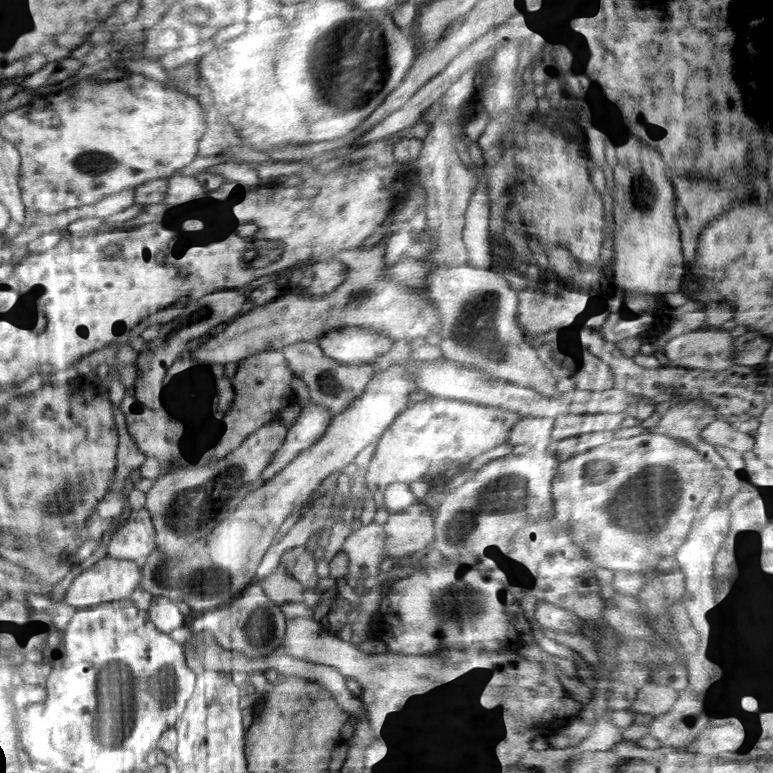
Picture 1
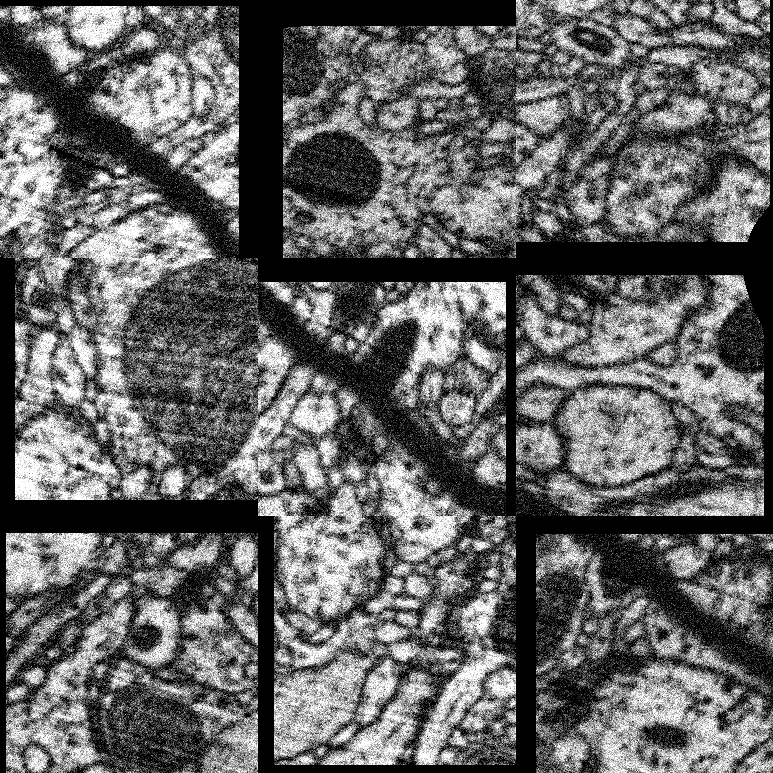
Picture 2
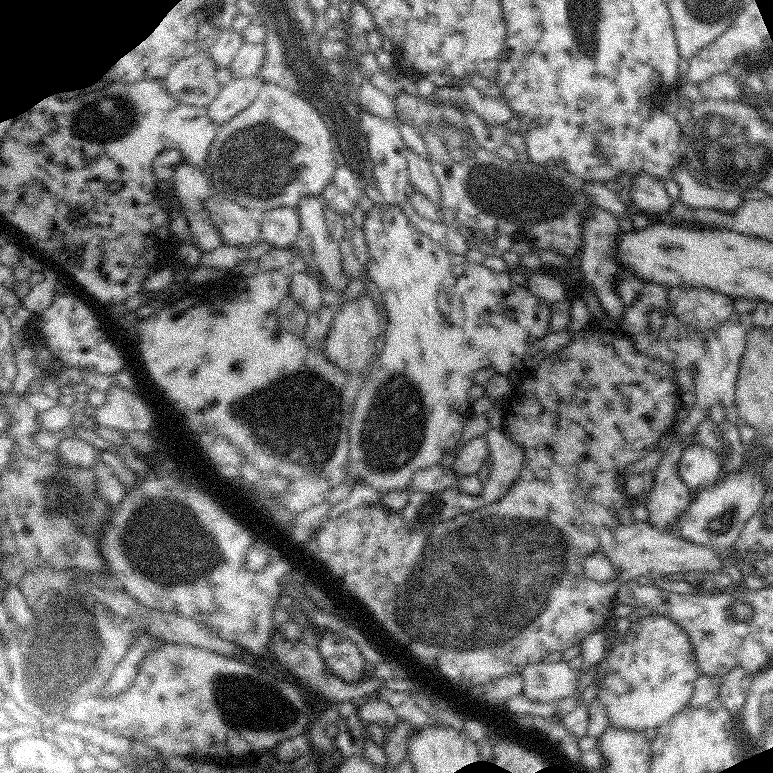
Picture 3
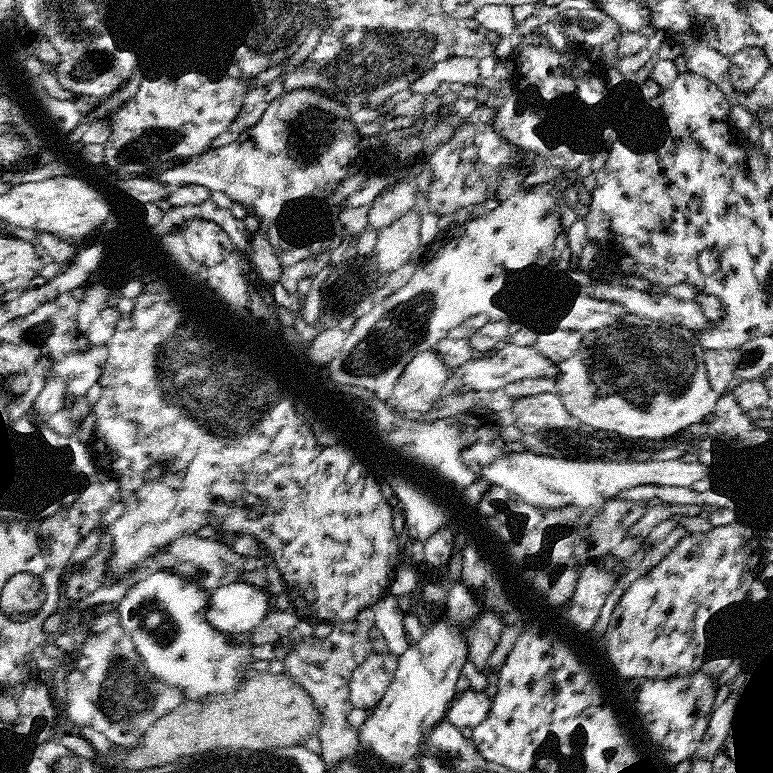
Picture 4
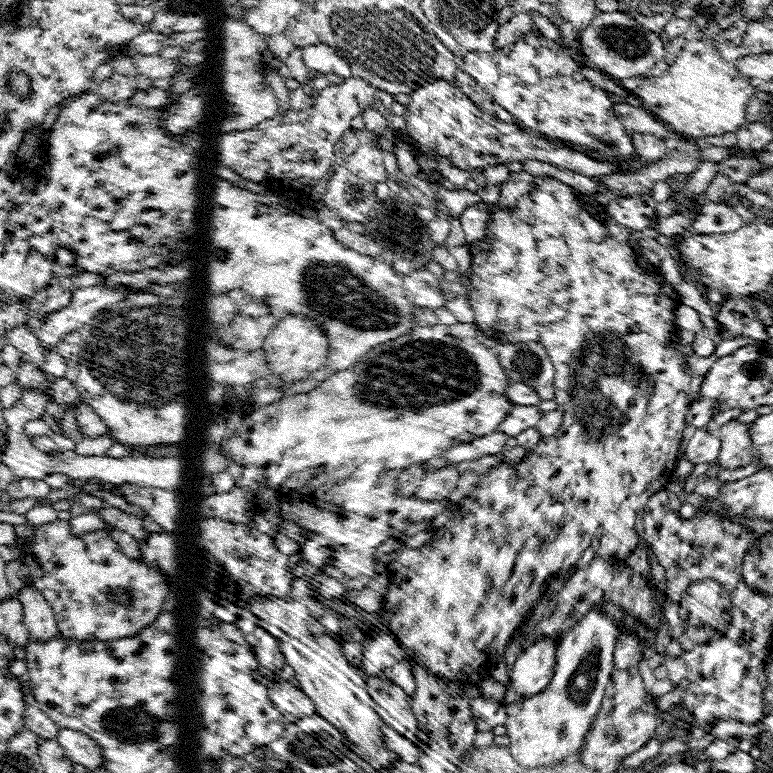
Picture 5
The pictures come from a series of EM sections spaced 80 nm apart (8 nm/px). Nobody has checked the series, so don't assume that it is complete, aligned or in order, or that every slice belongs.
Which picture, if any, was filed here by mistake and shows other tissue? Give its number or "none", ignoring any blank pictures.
1

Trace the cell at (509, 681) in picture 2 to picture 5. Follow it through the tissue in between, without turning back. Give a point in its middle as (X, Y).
(289, 699)

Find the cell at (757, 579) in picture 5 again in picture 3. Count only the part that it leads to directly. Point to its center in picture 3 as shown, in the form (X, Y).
(733, 692)

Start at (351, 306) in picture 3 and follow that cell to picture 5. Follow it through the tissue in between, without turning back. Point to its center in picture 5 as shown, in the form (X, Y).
(296, 347)

